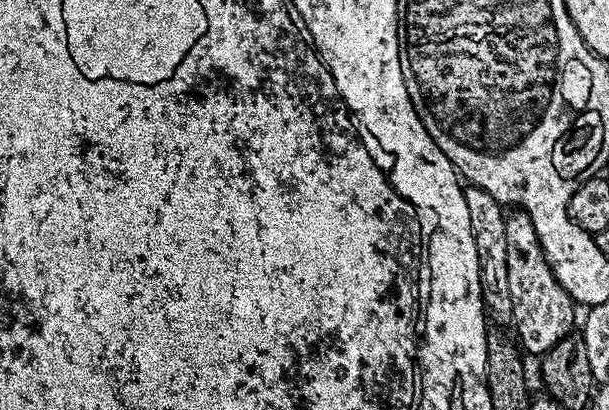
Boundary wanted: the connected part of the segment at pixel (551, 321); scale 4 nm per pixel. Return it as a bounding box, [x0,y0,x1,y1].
[505,212,576,356]

